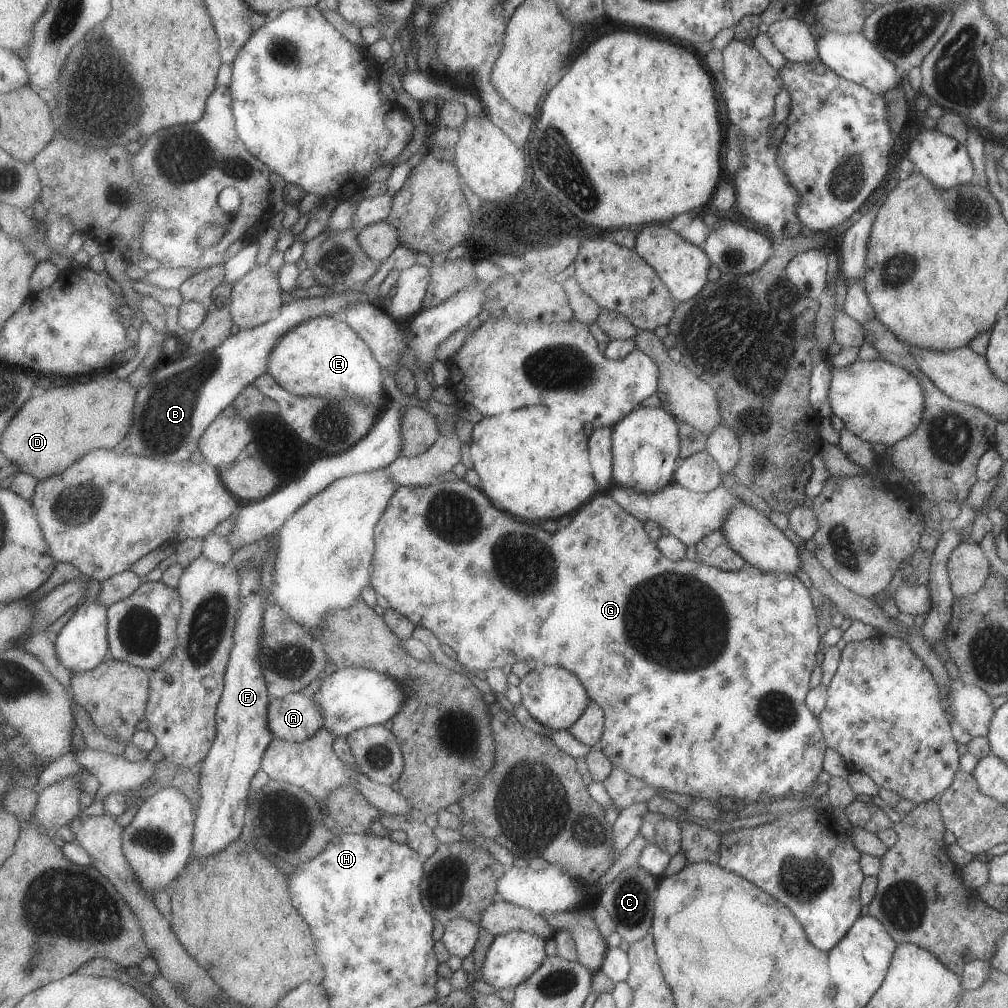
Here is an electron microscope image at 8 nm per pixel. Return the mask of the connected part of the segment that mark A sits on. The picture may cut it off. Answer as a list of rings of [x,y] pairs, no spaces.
[[[300,692],[272,699],[269,722],[275,739],[300,743],[308,741],[324,727],[324,714],[314,696]]]

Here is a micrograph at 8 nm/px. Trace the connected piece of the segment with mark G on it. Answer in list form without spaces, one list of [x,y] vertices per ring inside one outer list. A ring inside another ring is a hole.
[[[458,479],[458,481],[441,480],[435,482],[433,485],[417,484],[415,486],[401,486],[396,492],[396,496],[389,503],[389,508],[386,510],[384,517],[377,523],[376,541],[371,579],[371,585],[375,592],[388,599],[388,602],[397,612],[408,616],[416,626],[433,630],[443,644],[449,644],[451,648],[455,648],[457,654],[459,654],[456,655],[455,659],[460,662],[470,675],[478,677],[486,670],[489,670],[489,668],[497,668],[497,666],[503,668],[507,664],[511,664],[513,667],[519,661],[529,660],[535,660],[545,665],[565,667],[577,674],[588,693],[588,698],[596,702],[604,711],[604,734],[599,740],[598,747],[602,749],[603,754],[609,759],[613,767],[620,768],[636,779],[645,781],[649,786],[660,790],[660,792],[669,790],[669,792],[677,792],[677,794],[689,794],[694,799],[709,799],[712,801],[725,796],[735,796],[745,800],[753,800],[753,802],[765,803],[768,798],[779,798],[779,796],[786,796],[788,798],[791,794],[795,794],[795,792],[803,792],[804,795],[808,795],[809,791],[807,788],[813,783],[817,785],[816,776],[822,770],[821,761],[823,760],[823,752],[827,746],[818,725],[818,718],[814,714],[811,714],[811,711],[805,704],[804,698],[809,690],[809,676],[811,676],[813,668],[815,668],[815,654],[817,654],[817,648],[819,648],[818,612],[816,610],[817,603],[811,601],[809,591],[807,591],[808,588],[795,575],[791,573],[762,571],[751,565],[743,566],[738,571],[722,571],[703,564],[699,560],[690,561],[685,559],[673,562],[665,558],[664,554],[661,554],[661,551],[657,548],[656,541],[645,532],[643,523],[632,514],[629,514],[611,494],[599,494],[597,492],[595,496],[581,505],[581,508],[567,528],[560,528],[559,532],[555,531],[555,534],[551,534],[541,528],[541,523],[530,523],[517,518],[514,514],[509,514],[506,510],[501,510],[493,504],[493,501],[483,489],[471,486],[464,479]]]

